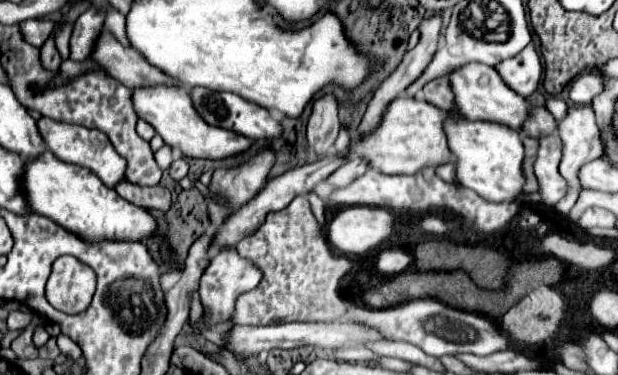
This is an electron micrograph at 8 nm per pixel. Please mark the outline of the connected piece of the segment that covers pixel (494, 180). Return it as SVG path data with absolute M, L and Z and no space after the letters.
M449 120L445 124L449 148L457 164L457 180L461 186L475 190L479 196L491 202L511 202L523 194L523 142L521 136L501 124L471 122L471 120Z

